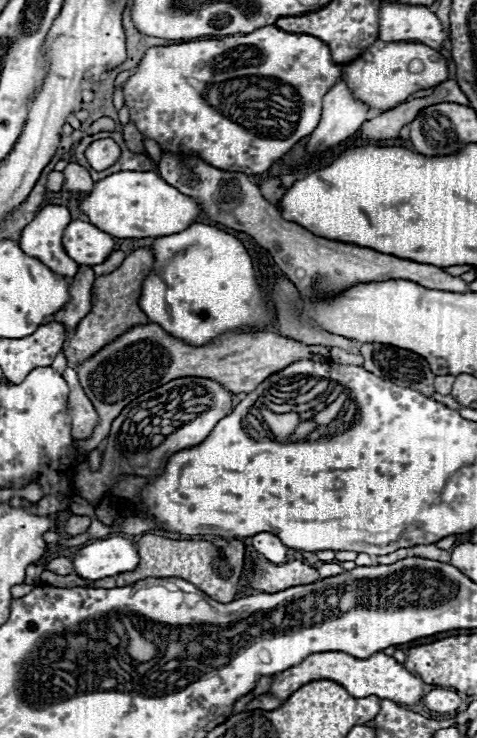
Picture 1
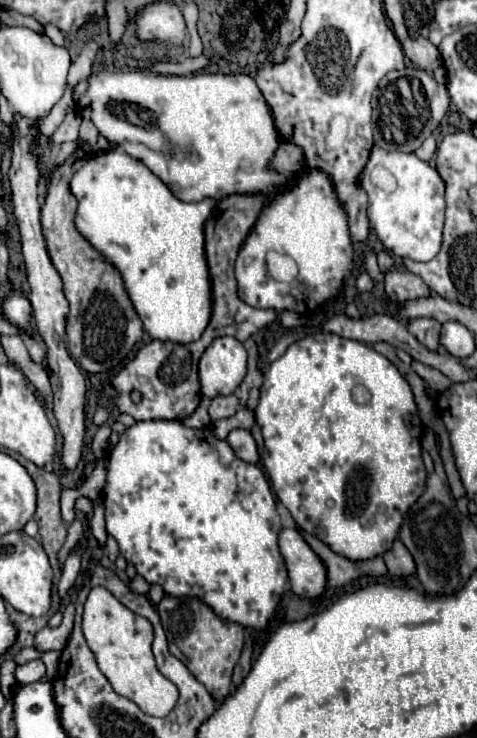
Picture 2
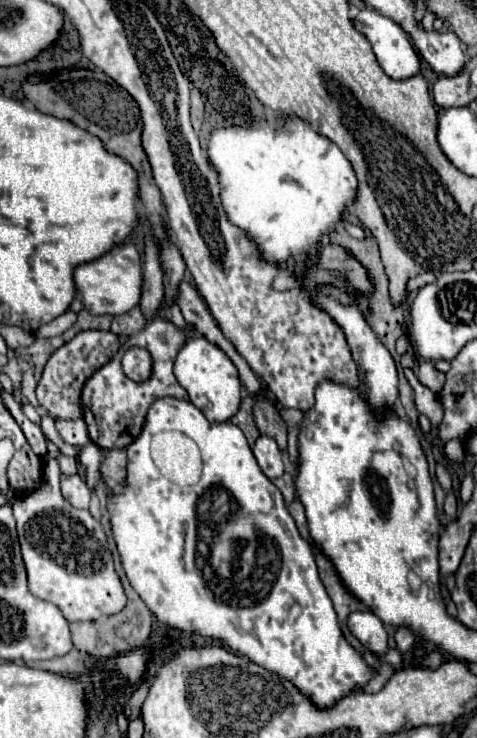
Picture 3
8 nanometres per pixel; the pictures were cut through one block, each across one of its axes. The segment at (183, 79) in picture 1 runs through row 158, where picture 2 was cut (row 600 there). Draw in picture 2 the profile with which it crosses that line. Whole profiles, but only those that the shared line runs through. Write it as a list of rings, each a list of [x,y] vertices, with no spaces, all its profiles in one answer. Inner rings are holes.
[[[148,420],[130,426],[124,434],[120,434],[120,442],[110,452],[110,468],[108,468],[108,482],[104,488],[104,504],[106,504],[106,530],[112,534],[120,544],[120,554],[136,566],[138,574],[148,580],[148,584],[160,584],[166,594],[170,596],[198,596],[206,602],[220,618],[238,622],[246,628],[262,630],[266,628],[268,620],[272,618],[280,594],[284,592],[284,584],[288,582],[288,572],[284,566],[284,558],[278,550],[278,532],[280,532],[280,516],[276,512],[276,502],[264,472],[256,464],[248,464],[236,458],[234,450],[228,446],[226,440],[216,440],[210,428],[186,428],[178,420]]]

